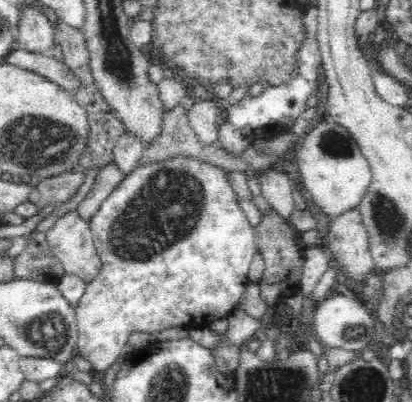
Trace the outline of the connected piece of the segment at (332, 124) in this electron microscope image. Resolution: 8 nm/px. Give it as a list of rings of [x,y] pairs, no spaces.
[[[318,118],[310,126],[309,131],[298,142],[294,149],[294,157],[298,164],[298,173],[302,173],[304,187],[314,197],[314,203],[331,219],[339,217],[351,209],[358,208],[371,182],[371,167],[360,151],[350,132],[330,118]]]

